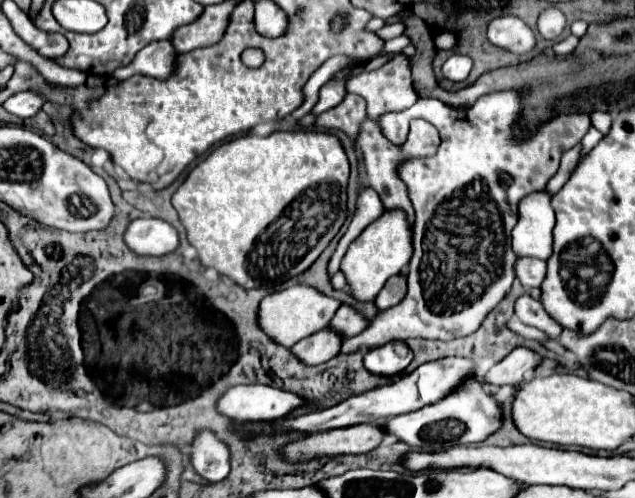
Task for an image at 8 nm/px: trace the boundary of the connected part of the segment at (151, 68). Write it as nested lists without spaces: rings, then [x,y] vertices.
[[[154,41],[150,45],[146,45],[130,65],[114,71],[114,75],[110,75],[116,81],[128,79],[132,75],[148,75],[148,77],[158,77],[158,79],[166,79],[172,75],[174,67],[176,67],[176,57],[178,53],[174,51],[172,43],[166,41]]]

